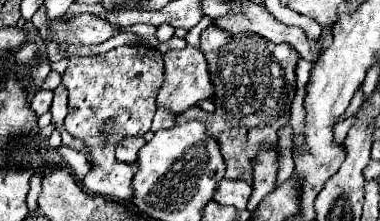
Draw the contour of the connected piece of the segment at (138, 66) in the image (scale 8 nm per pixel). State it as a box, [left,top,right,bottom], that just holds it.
[62,44,162,202]

